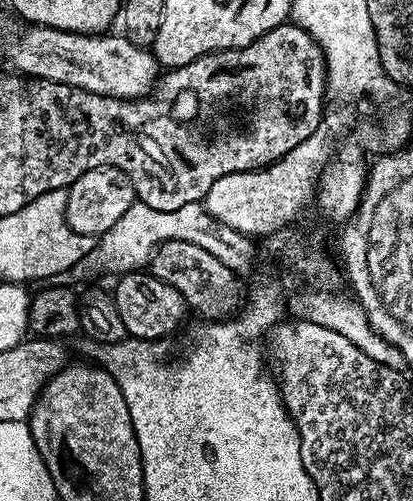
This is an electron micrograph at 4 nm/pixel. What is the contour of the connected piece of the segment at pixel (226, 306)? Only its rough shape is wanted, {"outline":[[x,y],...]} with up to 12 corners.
{"outline":[[188,241],[159,245],[148,268],[211,318],[242,308],[243,280]]}

